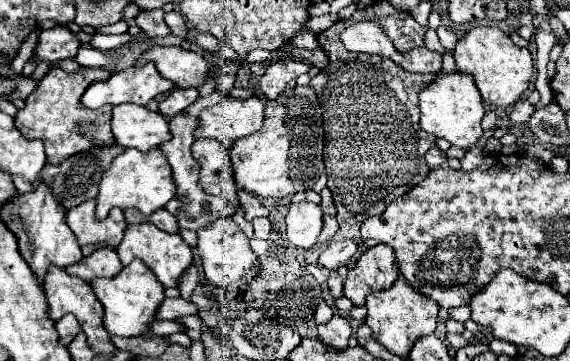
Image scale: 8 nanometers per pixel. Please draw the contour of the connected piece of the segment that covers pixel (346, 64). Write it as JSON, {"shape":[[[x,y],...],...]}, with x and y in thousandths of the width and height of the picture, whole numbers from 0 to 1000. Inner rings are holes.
{"shape":[[[595,55],[570,89],[556,94],[560,127],[574,144],[577,177],[563,205],[546,216],[546,244],[553,244],[556,277],[567,299],[567,360],[570,360],[570,465],[574,465],[574,515],[584,532],[595,643],[584,654],[595,665],[619,665],[630,654],[630,632],[637,615],[658,593],[668,593],[693,548],[718,532],[718,521],[732,515],[732,499],[746,499],[746,421],[763,404],[763,382],[753,377],[735,349],[735,299],[732,299],[732,255],[760,205],[732,205],[700,188],[700,177],[661,155],[661,150],[630,150],[612,144],[598,111],[595,89],[619,66],[623,55]]]}

